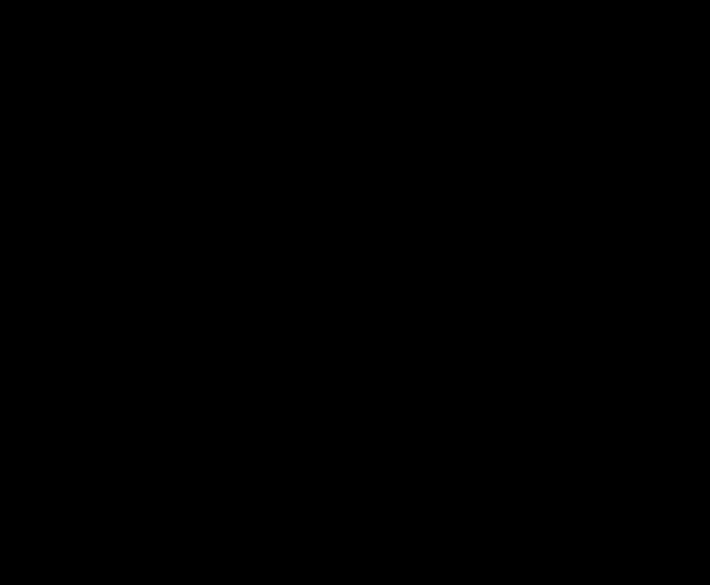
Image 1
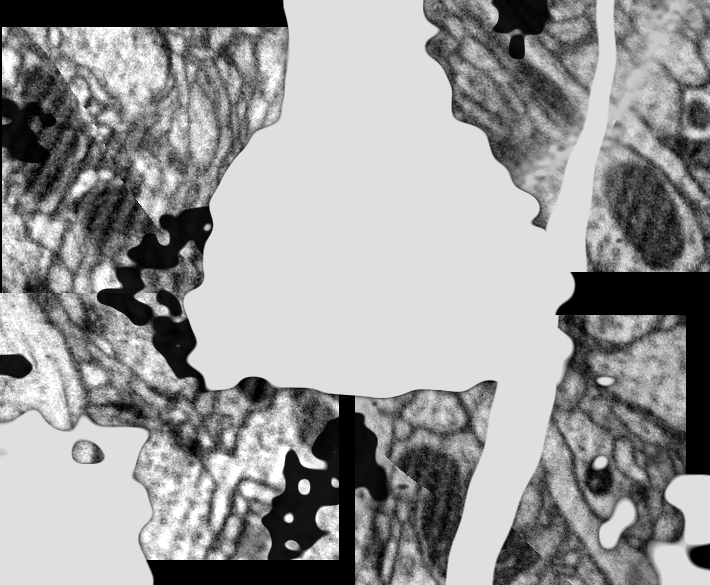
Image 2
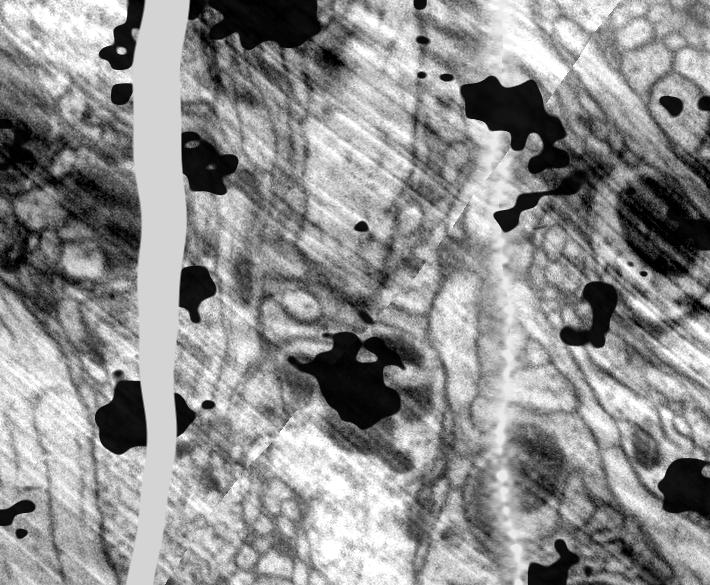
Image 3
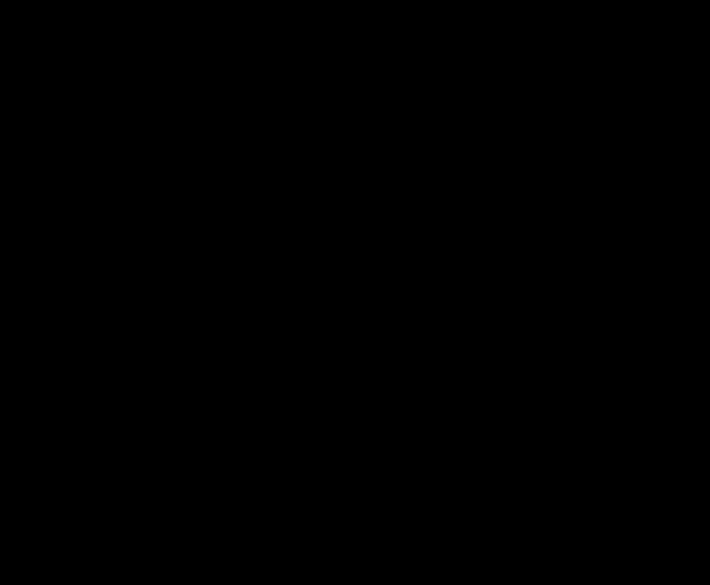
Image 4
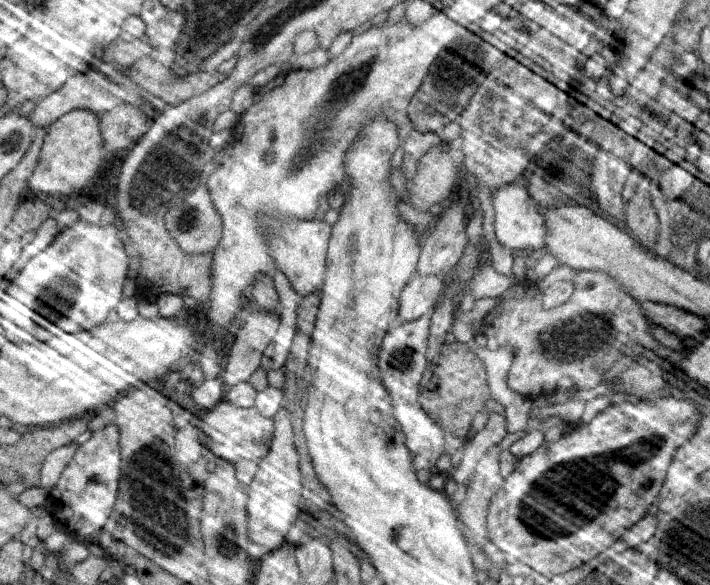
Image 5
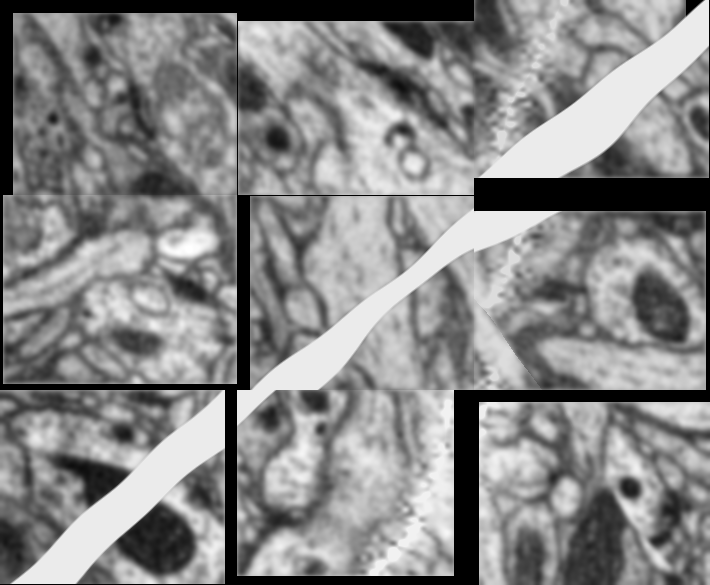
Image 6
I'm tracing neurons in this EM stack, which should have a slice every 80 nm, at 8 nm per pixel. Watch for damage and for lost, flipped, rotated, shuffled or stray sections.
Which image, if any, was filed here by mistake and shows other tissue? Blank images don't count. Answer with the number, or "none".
none

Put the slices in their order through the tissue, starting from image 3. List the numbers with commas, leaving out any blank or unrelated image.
3, 2, 6, 5

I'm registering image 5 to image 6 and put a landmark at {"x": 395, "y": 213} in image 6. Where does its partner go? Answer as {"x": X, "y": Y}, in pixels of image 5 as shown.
{"x": 332, "y": 190}

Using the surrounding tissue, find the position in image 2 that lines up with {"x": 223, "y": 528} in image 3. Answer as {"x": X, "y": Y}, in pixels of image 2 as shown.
{"x": 193, "y": 528}

